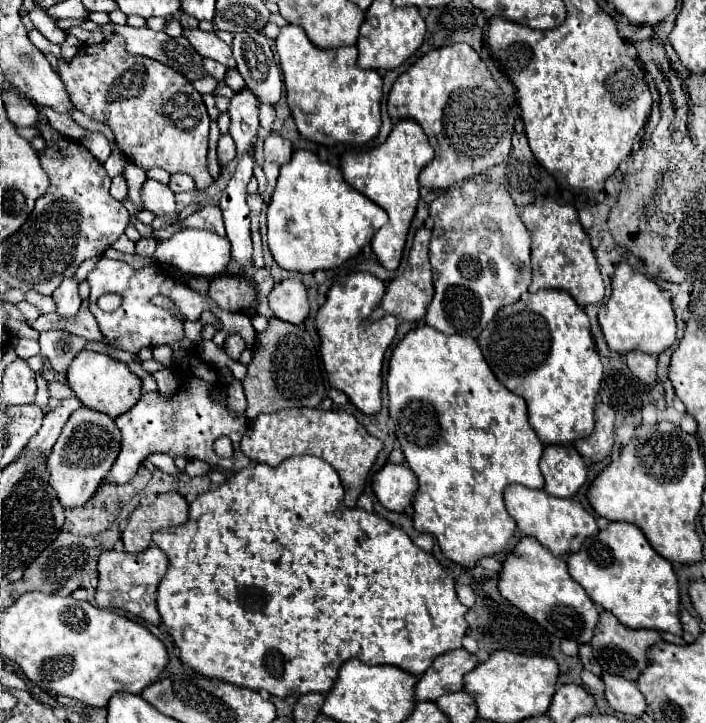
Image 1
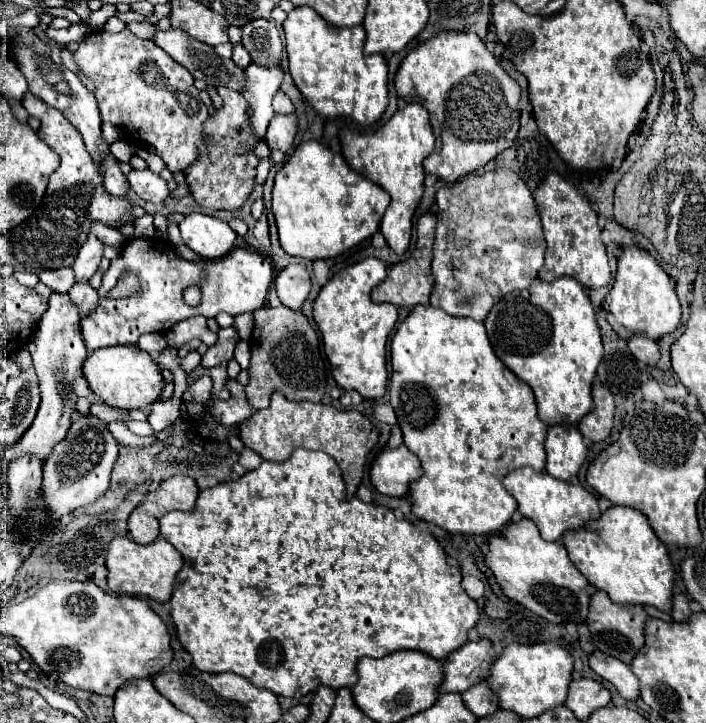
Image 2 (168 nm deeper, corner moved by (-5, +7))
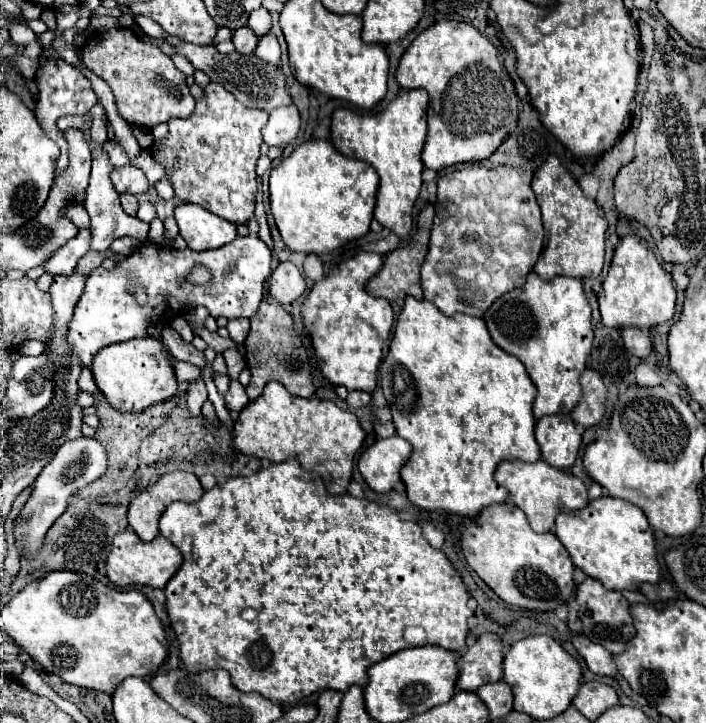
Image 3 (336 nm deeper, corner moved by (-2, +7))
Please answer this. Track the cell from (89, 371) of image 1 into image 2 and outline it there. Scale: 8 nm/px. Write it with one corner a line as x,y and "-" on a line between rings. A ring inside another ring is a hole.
113,345
105,349
93,351
83,365
83,375
91,387
91,391
107,405
117,409
141,409
155,403
161,397
165,379
151,359
151,355
137,345

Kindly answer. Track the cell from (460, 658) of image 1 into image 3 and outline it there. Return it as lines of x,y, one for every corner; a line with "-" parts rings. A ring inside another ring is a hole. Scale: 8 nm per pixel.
484,633
478,641
458,657
458,681
456,691
476,691
484,683
494,683
502,677
502,643
498,635

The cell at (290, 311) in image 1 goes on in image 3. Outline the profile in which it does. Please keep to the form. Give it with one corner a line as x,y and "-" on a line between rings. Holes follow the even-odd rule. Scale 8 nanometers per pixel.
280,263
270,279
268,279
268,293
282,305
294,303
306,291
306,281
296,265

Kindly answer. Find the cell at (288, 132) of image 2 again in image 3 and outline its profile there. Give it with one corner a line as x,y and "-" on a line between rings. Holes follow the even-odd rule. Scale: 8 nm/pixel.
286,105
270,111
270,119
262,129
262,139
270,147
286,147
296,139
300,129
300,113
296,105

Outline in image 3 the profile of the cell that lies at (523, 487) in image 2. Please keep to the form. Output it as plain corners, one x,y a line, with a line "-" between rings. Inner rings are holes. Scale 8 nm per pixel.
542,459
536,463
502,461
502,465
498,465
498,469
494,473
494,479
498,481
498,485
508,489
510,501
526,513
528,523
536,533
554,531
554,519
558,513
582,509
590,501
586,485
578,477
570,475
568,471
560,471
560,469
550,467

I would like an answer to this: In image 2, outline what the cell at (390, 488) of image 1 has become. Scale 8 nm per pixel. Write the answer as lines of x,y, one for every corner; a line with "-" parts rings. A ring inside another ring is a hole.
405,445
383,449
371,463
369,477
373,487
389,497
405,497
409,483
423,475
423,467
415,453

